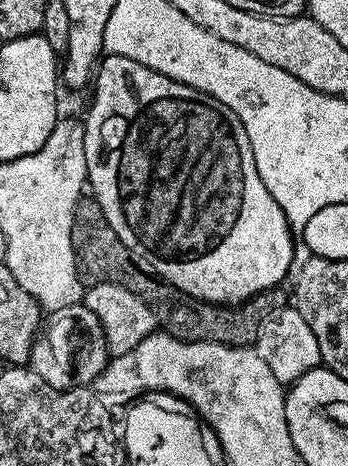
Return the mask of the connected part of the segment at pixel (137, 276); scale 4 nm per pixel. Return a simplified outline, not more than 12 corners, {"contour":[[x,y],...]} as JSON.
{"contour":[[76,203],[74,260],[116,283],[177,341],[253,346],[281,288],[236,306],[181,293],[139,264],[100,203]]}

